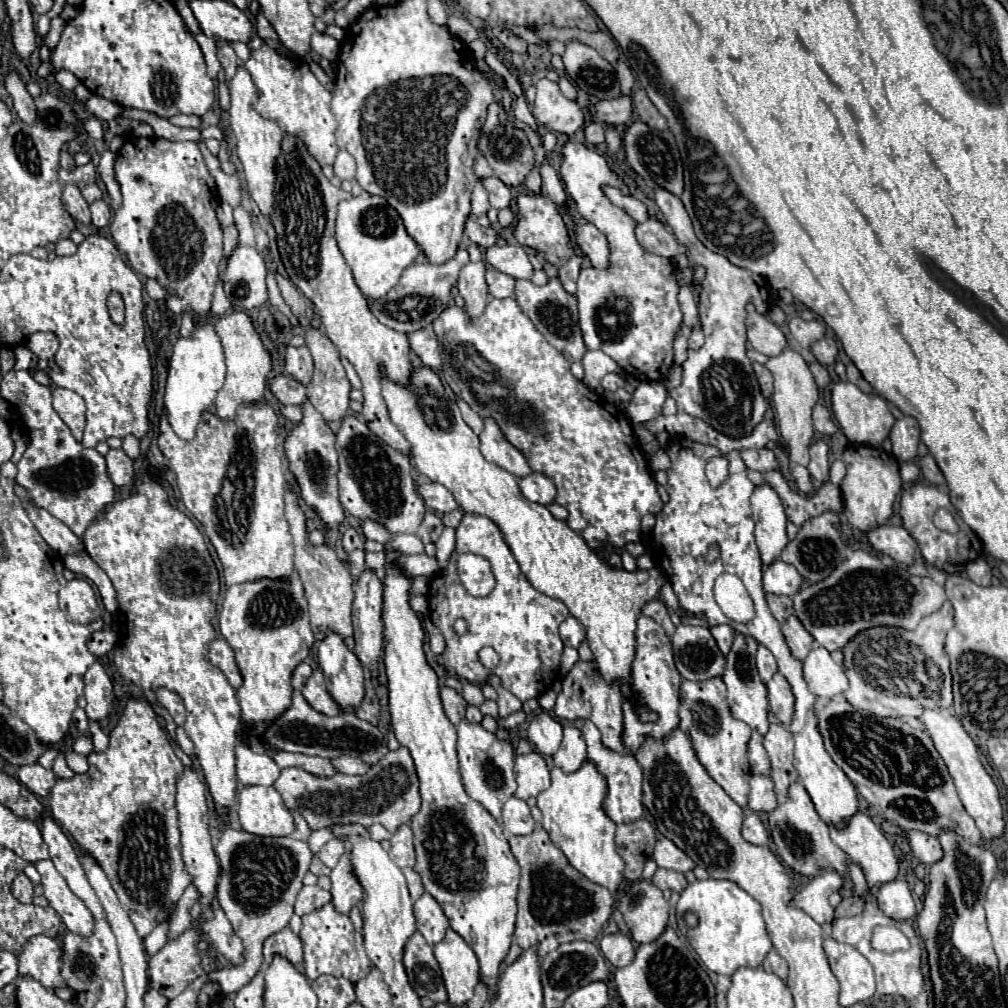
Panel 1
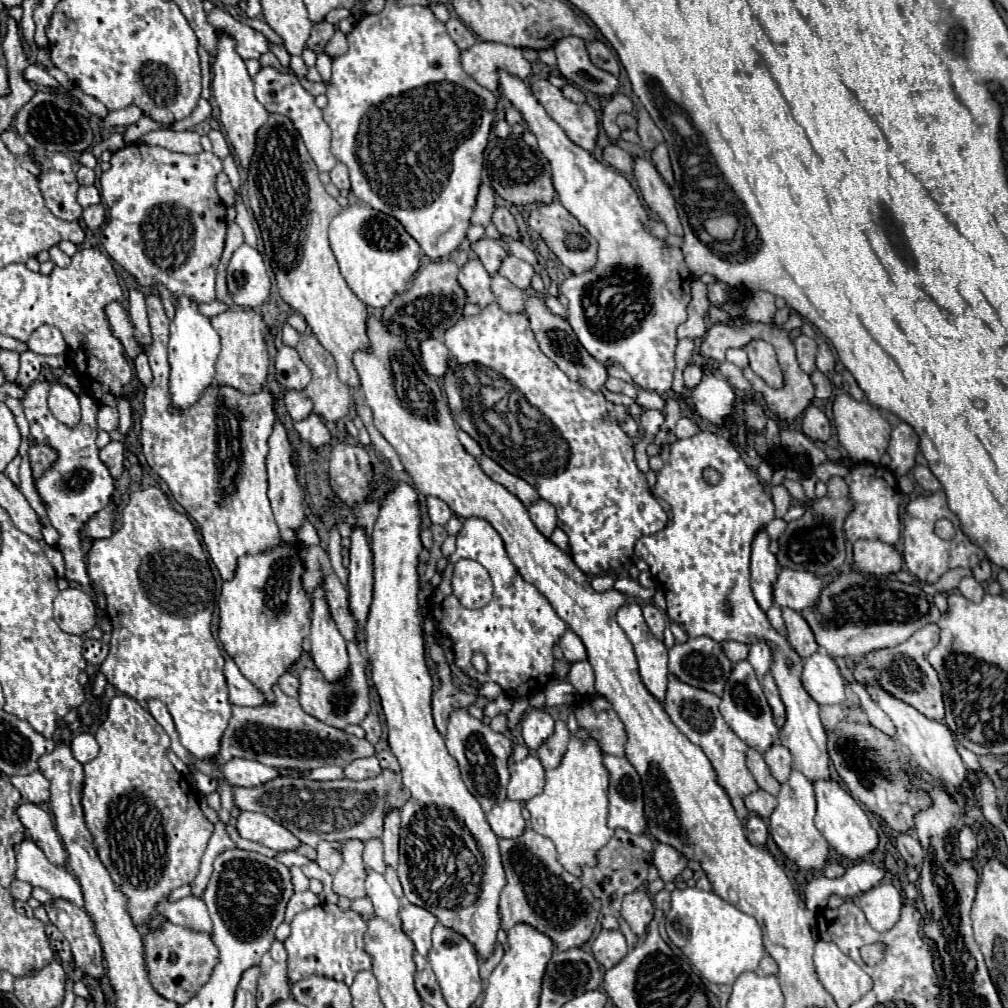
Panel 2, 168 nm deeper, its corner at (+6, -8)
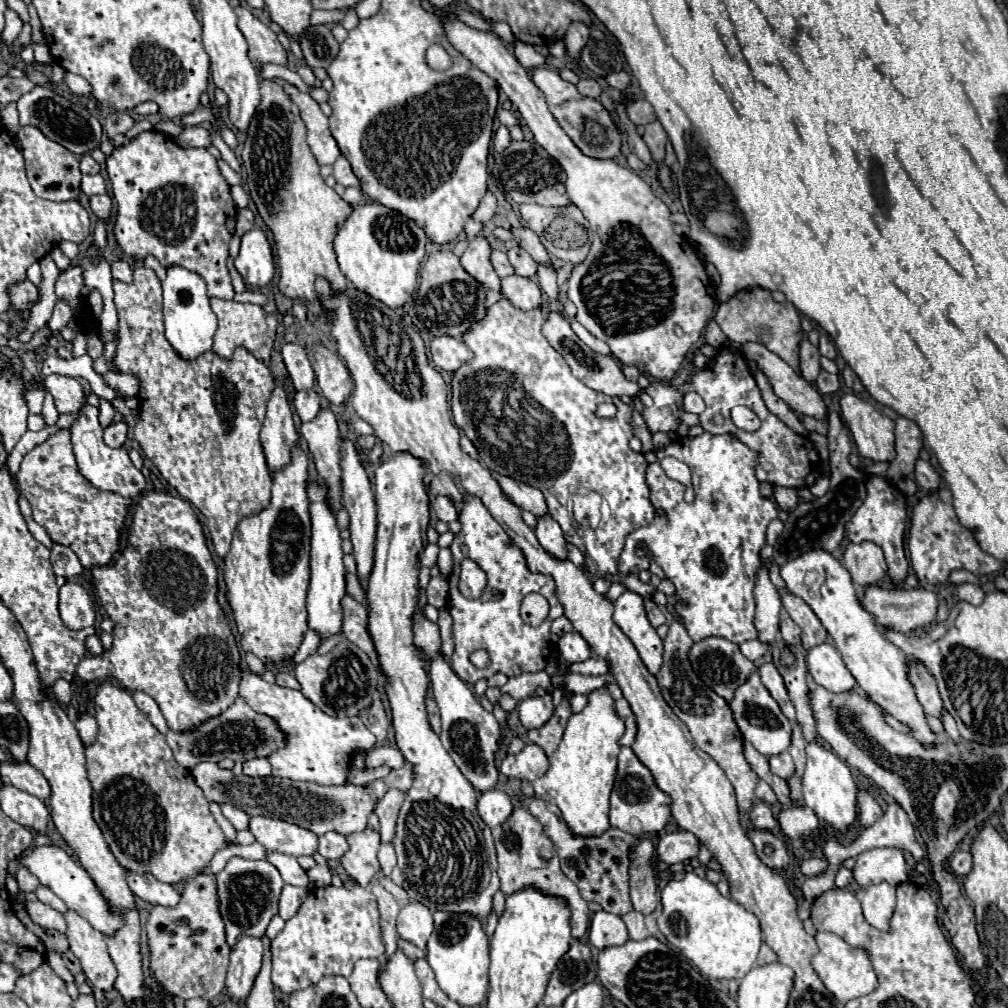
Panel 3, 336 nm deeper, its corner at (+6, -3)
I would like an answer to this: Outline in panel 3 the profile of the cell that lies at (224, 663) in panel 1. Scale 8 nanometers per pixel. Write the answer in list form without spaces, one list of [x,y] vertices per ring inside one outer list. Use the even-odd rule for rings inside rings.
[[[244,671],[240,695],[256,713],[274,719],[278,729],[284,733],[284,747],[268,755],[272,773],[278,777],[310,781],[318,785],[344,785],[354,753],[358,749],[370,751],[376,745],[376,737],[366,729],[360,717],[330,717],[300,691],[266,683],[250,671]]]

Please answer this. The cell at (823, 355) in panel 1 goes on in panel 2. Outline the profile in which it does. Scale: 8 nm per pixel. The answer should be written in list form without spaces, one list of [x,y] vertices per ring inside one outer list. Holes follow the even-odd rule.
[[[826,342],[818,344],[818,354],[816,354],[816,368],[824,374],[830,374],[834,370],[834,354]]]

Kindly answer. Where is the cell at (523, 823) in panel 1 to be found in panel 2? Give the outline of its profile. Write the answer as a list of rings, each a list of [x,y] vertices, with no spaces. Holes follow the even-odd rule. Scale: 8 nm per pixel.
[[[504,800],[494,806],[488,814],[488,824],[498,838],[518,838],[524,834],[526,822],[522,818],[522,806],[512,800]]]

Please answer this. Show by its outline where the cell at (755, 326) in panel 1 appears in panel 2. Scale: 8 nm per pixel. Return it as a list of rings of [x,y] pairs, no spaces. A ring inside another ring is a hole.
[[[750,340],[744,348],[750,358],[750,368],[770,386],[782,386],[782,372],[776,360],[776,348],[764,340]]]

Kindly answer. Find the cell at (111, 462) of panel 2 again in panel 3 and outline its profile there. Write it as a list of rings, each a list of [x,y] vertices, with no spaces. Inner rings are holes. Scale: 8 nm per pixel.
[[[118,421],[118,423],[110,423],[104,429],[104,443],[108,447],[122,447],[126,441],[126,433],[128,433],[128,423],[126,421]]]

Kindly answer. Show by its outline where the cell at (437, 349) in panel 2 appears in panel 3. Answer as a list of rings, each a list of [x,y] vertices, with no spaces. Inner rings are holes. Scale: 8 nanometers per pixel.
[[[448,335],[434,337],[430,343],[430,353],[432,353],[432,361],[436,363],[436,367],[444,371],[452,371],[452,373],[474,357],[462,339],[454,339]]]

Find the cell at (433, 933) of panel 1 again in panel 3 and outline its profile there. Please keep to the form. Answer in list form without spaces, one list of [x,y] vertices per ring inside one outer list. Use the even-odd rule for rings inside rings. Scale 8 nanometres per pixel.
[[[410,901],[398,913],[398,923],[396,925],[398,925],[398,935],[404,941],[414,943],[420,949],[426,949],[426,941],[428,941],[428,937],[434,929],[432,913],[426,905],[422,905],[418,901]]]

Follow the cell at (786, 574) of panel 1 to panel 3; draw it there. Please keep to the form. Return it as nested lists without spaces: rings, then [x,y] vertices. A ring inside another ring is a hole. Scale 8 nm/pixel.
[[[812,549],[808,553],[802,553],[800,557],[788,561],[780,573],[782,573],[782,579],[786,581],[788,591],[802,597],[812,607],[812,611],[816,613],[820,623],[826,627],[826,631],[834,639],[834,645],[838,647],[846,667],[854,675],[856,683],[866,691],[866,695],[876,705],[880,705],[886,713],[890,713],[892,717],[896,717],[898,721],[906,723],[906,725],[910,725],[912,735],[920,743],[934,745],[938,741],[938,735],[934,735],[928,729],[924,709],[914,695],[912,683],[908,681],[908,671],[906,671],[908,657],[902,649],[898,649],[884,637],[884,633],[876,625],[874,617],[862,607],[862,603],[854,591],[848,569],[832,553],[828,553],[824,549]]]

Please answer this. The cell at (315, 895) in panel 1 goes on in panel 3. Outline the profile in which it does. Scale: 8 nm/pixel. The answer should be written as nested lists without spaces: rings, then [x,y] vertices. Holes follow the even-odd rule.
[[[284,885],[278,901],[278,915],[282,919],[290,919],[296,915],[298,907],[302,905],[304,897],[308,897],[308,889],[304,887],[294,887],[294,885]]]

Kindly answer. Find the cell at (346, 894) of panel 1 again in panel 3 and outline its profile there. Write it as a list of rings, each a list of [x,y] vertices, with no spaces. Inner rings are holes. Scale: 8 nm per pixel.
[[[366,827],[360,833],[348,835],[348,845],[350,849],[342,857],[342,867],[360,885],[368,887],[370,879],[380,871],[380,863],[376,857],[380,849],[380,835],[372,827]]]

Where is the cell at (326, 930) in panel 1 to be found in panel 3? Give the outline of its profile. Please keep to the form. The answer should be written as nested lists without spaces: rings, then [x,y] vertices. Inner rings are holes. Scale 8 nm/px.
[[[344,885],[312,889],[298,913],[288,919],[284,929],[272,939],[270,949],[272,983],[286,995],[316,985],[328,975],[348,977],[358,959],[382,957],[386,949],[374,893],[360,885],[354,885],[352,889],[346,889]]]

